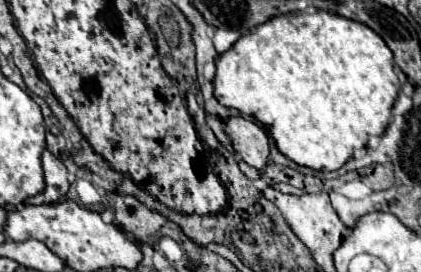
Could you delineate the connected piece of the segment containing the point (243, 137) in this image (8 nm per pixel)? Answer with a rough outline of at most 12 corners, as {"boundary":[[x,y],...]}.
{"boundary":[[229,117],[223,131],[235,153],[263,169],[269,159],[265,131],[247,117]]}

